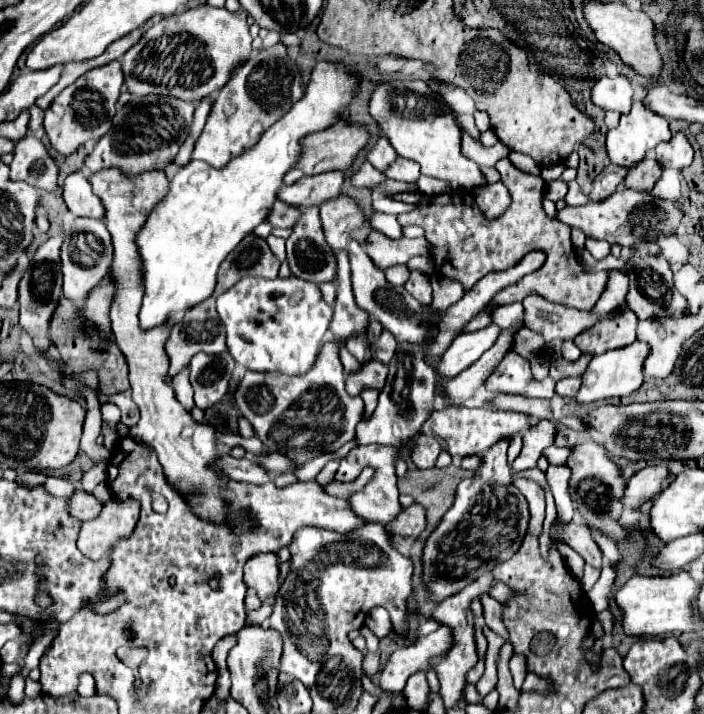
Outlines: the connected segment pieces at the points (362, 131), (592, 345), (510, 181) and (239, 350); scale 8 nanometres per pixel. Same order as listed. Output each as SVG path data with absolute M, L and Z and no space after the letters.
M340 120L326 130L306 136L306 152L296 168L308 176L330 170L348 170L370 138L372 136L364 124Z
M622 308L620 314L598 320L586 332L588 336L576 336L576 344L582 352L602 354L606 350L614 350L614 348L628 346L630 342L634 342L636 326L638 326L638 316L634 316L630 308Z
M502 158L496 164L496 168L502 176L502 182L506 184L506 188L512 194L512 206L494 220L486 220L484 214L480 212L476 200L472 200L470 196L446 200L446 202L438 202L438 198L436 198L422 210L414 210L414 212L406 212L406 214L398 216L400 226L412 226L412 224L422 226L428 242L432 244L432 248L436 252L452 254L452 256L468 256L468 258L474 258L474 254L476 254L476 260L434 260L436 270L442 276L460 280L466 290L470 290L488 272L512 268L522 256L526 256L532 250L544 250L548 254L546 268L540 268L538 272L520 280L516 286L506 288L498 296L494 296L494 300L482 310L482 314L478 314L474 320L470 320L470 324L466 324L464 332L474 332L474 330L488 326L490 324L490 316L488 316L490 306L520 302L530 292L536 292L536 294L544 296L546 300L568 306L568 308L590 310L596 304L596 300L600 298L600 294L604 292L608 274L606 272L588 274L588 270L578 260L576 250L572 248L570 226L556 218L550 218L544 212L544 208L542 208L544 180L540 176L520 172L518 168L514 168L514 164L508 158Z
M294 274L288 278L278 276L274 280L246 276L218 296L216 310L226 326L228 350L238 364L254 372L282 372L286 376L304 374L314 366L320 352L320 344L332 320L332 308L324 302L320 288L316 284L300 280Z

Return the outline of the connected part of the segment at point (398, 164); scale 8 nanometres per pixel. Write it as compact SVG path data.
M398 158L392 168L386 170L386 176L392 180L402 180L402 182L416 182L420 178L420 168L418 162L408 160L408 158Z

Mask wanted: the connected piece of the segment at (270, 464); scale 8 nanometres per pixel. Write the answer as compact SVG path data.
M270 452L266 458L256 458L256 462L260 462L268 472L294 472L296 470L296 464L282 456L282 454L274 454Z

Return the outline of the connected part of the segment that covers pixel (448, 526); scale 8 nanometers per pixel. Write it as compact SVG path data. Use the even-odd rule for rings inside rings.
M508 440L490 448L484 454L484 464L474 478L466 478L456 492L454 506L442 518L440 526L428 538L424 548L424 582L432 590L434 600L460 592L480 574L490 572L500 562L512 558L528 530L530 510L528 500L520 496L512 482L512 468L506 462Z

